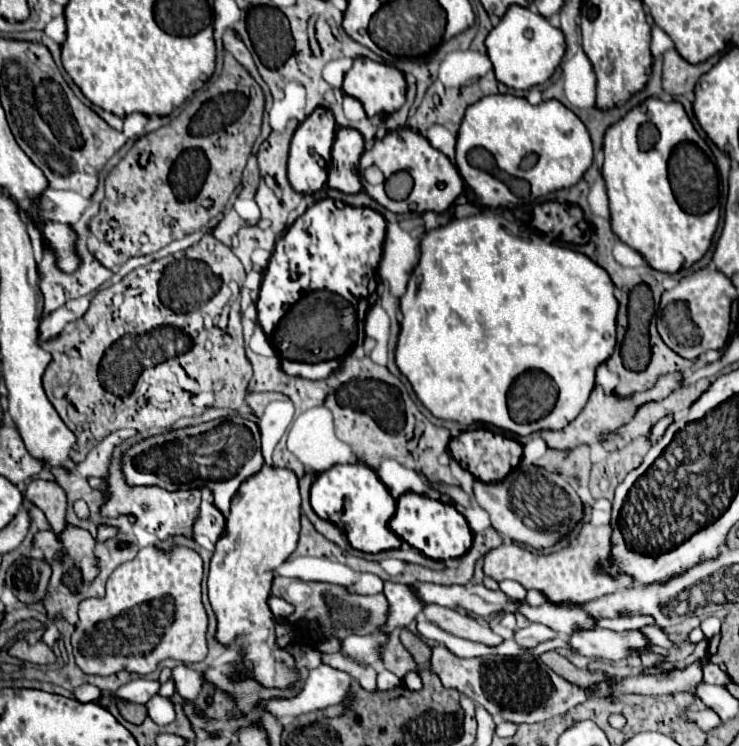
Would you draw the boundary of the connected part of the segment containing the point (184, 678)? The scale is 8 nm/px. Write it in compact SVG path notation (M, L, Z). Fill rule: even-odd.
M178 664L176 668L172 668L172 680L174 680L176 692L182 698L194 700L202 690L202 674L196 670L190 670L184 664Z

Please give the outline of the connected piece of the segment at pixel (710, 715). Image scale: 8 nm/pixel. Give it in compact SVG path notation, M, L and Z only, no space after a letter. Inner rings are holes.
M696 702L696 706L688 712L688 716L690 716L690 720L694 720L702 730L714 730L714 728L718 728L720 724L722 724L722 720L720 720L720 716L714 712L714 710L710 710L708 706L704 706L704 704L698 704Z

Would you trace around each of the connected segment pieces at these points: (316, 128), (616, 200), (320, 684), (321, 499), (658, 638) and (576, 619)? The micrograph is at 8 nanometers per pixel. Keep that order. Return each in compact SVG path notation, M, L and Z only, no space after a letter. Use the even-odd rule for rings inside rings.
M316 108L294 132L290 142L290 158L288 158L288 180L290 186L300 194L314 194L318 192L328 178L328 160L330 160L330 148L336 136L336 122L330 110Z
M648 98L642 106L630 110L626 118L612 124L604 136L602 176L610 198L612 230L624 244L640 252L654 270L666 274L676 274L684 266L696 264L708 252L720 220L720 210L716 210L716 206L712 206L708 214L688 214L672 194L668 160L682 142L694 142L698 148L708 150L682 104L666 104L660 98ZM642 122L652 122L660 132L660 140L654 150L648 152L642 152L636 142L636 132Z
M322 664L310 670L310 676L298 696L294 696L292 700L272 700L268 704L268 710L278 718L290 718L342 704L350 694L352 680L354 678L348 672Z
M336 464L330 470L318 474L310 490L312 510L322 518L330 520L332 514L340 514L342 532L346 534L352 548L360 552L384 552L400 548L402 540L392 534L388 522L394 516L396 502L388 488L378 480L376 472L364 464Z
M644 626L642 632L644 632L644 634L648 636L648 640L654 642L656 646L666 646L666 648L676 646L672 640L668 640L668 636L666 636L662 630L658 630L658 628L654 628L654 626Z
M550 602L532 608L528 604L520 606L520 612L530 620L530 622L542 622L546 626L550 626L552 630L556 630L558 634L572 634L572 630L576 630L578 626L594 626L592 618L582 612L582 610L568 610L568 608L558 608Z

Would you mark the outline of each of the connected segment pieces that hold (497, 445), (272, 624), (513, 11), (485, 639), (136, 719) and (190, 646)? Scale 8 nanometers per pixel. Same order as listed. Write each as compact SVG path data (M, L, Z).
M472 430L472 432L462 432L458 438L450 440L448 446L452 458L464 468L468 470L476 480L486 482L486 484L496 484L500 480L506 478L506 474L510 470L514 470L520 464L522 458L522 446L512 440L512 438L504 438L502 434L492 434L488 430Z
M262 466L260 472L256 472L240 490L236 492L236 498L232 498L232 508L226 516L226 528L222 536L216 542L216 550L210 562L208 572L208 598L212 604L212 610L218 618L216 626L216 640L226 648L238 648L242 670L236 670L234 678L252 678L264 688L290 688L300 680L300 670L296 666L294 656L288 652L288 648L280 648L276 642L276 616L272 614L268 600L270 600L270 588L274 580L276 568L296 550L300 532L300 492L298 492L298 478L292 474L292 470L286 468L272 468Z
M510 6L504 18L488 34L486 50L494 66L496 80L514 90L526 90L544 84L554 74L564 56L566 44L564 34L554 28L544 16L534 14L522 6Z
M424 604L422 614L426 616L426 620L434 622L442 630L446 630L458 638L466 638L466 640L474 640L474 642L482 642L482 644L490 644L490 646L502 642L502 638L496 632L492 632L488 624L482 624L480 620L476 620L464 612L436 606L436 604Z
M118 702L118 708L120 708L120 714L134 722L134 724L140 724L144 718L146 718L146 708L140 706L140 704L124 704L124 702Z
M154 546L138 550L134 560L114 570L104 598L80 604L80 622L72 634L76 664L86 674L110 676L120 670L150 674L166 658L184 664L204 660L208 616L200 600L200 582L202 558L194 550L160 552Z

